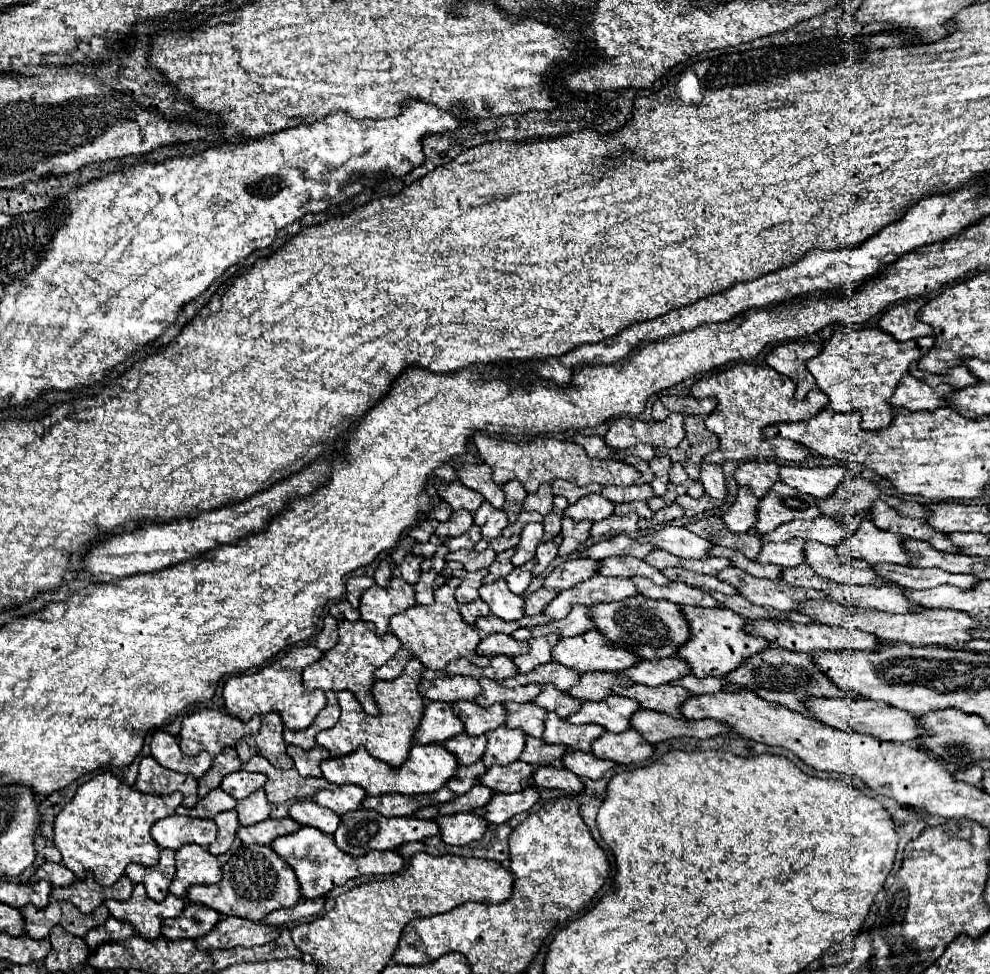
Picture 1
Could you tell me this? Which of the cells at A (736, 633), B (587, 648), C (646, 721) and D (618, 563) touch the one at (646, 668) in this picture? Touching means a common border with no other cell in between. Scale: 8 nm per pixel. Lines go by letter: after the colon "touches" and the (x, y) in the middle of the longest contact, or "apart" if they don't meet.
A: touches (685, 661)
B: touches (630, 666)
C: apart
D: apart

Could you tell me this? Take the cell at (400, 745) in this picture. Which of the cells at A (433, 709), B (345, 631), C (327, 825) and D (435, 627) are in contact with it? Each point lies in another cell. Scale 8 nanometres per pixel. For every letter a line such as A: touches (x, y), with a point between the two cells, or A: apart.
A: touches (418, 722)
B: touches (360, 702)
C: apart
D: touches (403, 669)

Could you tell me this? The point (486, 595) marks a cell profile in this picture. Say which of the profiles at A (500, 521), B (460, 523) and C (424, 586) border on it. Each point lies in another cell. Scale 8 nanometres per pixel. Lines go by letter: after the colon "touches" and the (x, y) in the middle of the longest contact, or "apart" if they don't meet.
A: apart
B: apart
C: apart

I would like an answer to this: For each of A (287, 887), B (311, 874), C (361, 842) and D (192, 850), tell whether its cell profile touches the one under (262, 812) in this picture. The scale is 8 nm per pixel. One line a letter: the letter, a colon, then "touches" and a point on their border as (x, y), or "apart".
A: apart
B: apart
C: apart
D: apart

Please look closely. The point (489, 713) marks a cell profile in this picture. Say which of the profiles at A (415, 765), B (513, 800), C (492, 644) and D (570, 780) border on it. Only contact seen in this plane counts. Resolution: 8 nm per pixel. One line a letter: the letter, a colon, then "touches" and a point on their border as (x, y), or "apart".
A: apart
B: apart
C: apart
D: apart

